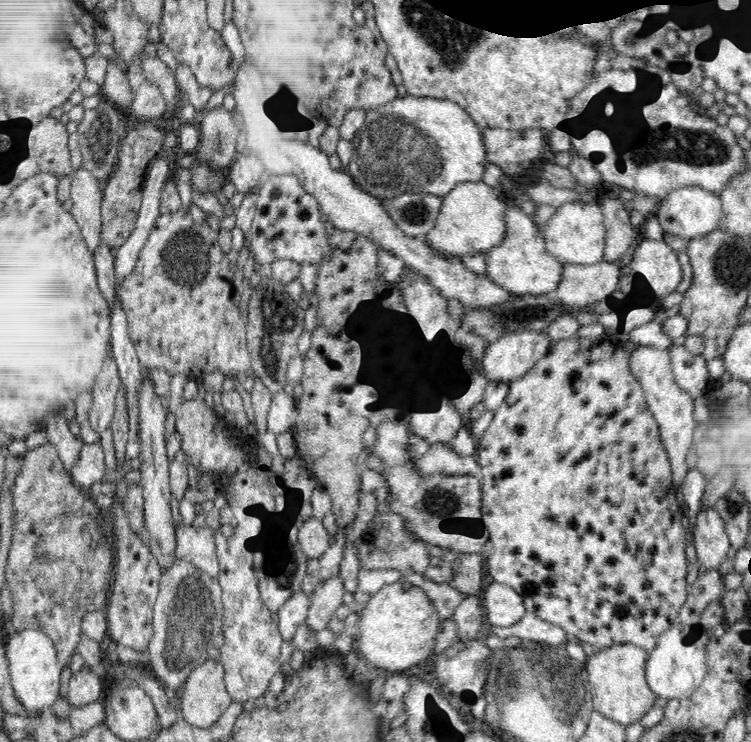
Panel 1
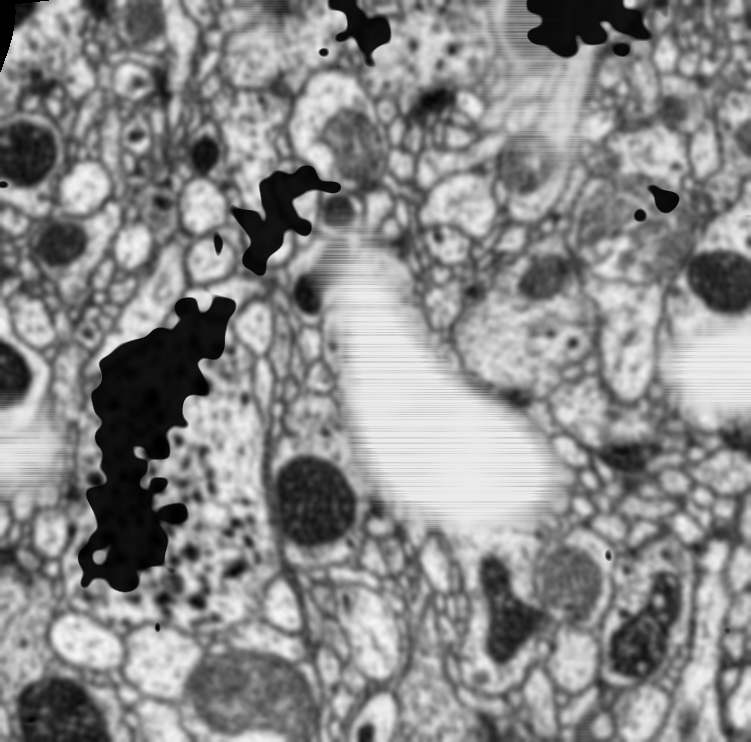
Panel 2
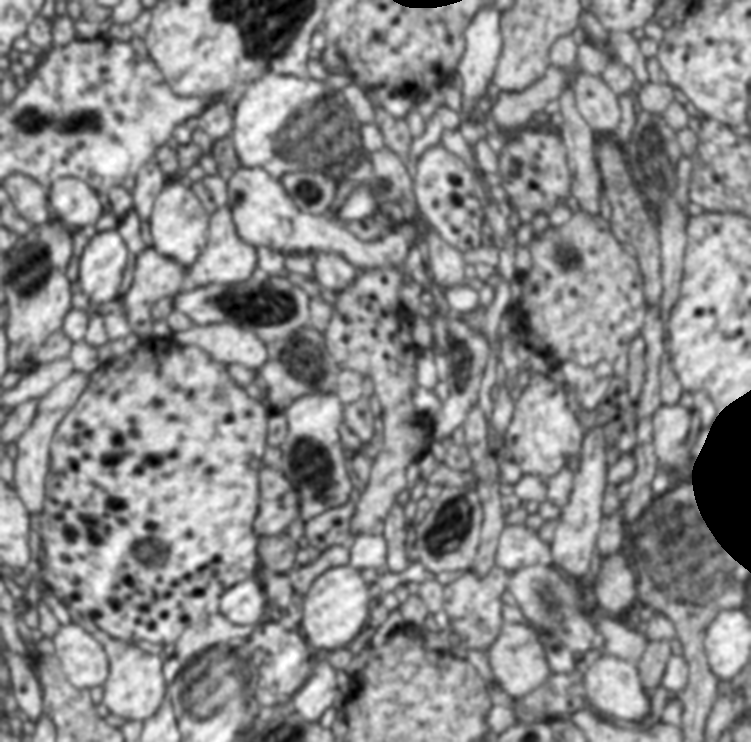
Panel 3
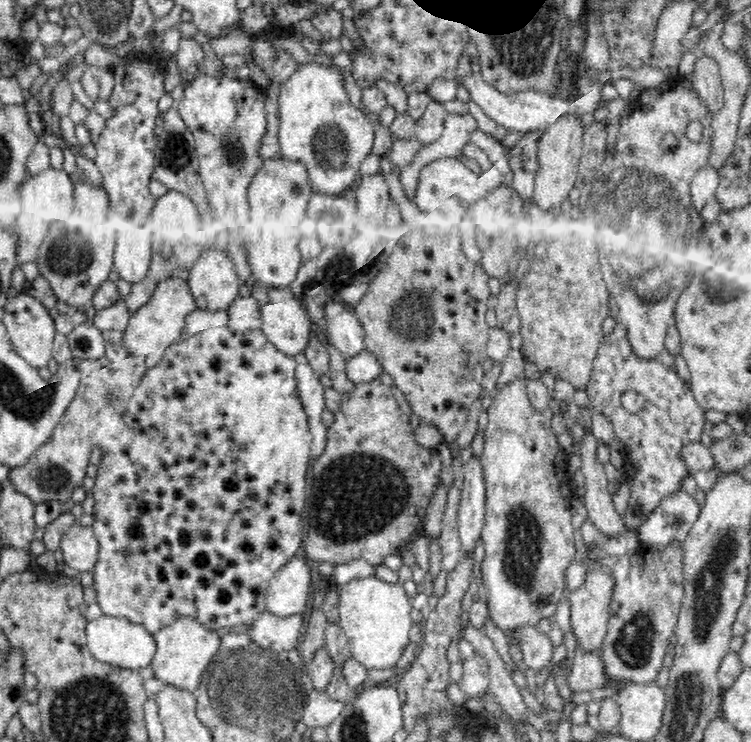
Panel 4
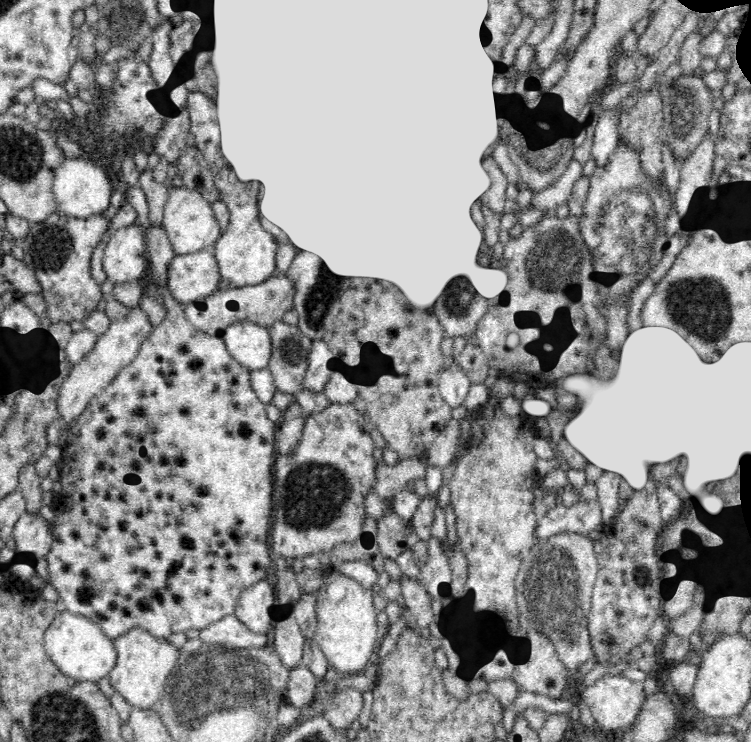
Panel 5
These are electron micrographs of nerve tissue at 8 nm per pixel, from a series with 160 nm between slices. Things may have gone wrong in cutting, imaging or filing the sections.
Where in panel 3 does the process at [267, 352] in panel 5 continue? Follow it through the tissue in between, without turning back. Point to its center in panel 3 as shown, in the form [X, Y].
[230, 344]

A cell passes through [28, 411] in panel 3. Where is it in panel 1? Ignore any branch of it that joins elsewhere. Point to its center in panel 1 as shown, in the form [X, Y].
[710, 459]

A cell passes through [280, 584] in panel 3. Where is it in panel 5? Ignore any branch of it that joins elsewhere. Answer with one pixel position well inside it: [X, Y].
[289, 642]

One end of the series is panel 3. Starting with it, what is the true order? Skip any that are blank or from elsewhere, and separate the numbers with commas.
3, 1, 5, 2, 4

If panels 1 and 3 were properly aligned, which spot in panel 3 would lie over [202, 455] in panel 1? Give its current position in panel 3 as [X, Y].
[539, 454]

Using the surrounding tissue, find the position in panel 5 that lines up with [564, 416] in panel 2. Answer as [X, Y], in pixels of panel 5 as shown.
[571, 407]

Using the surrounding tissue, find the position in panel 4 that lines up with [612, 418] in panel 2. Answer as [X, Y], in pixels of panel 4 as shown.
[631, 402]

